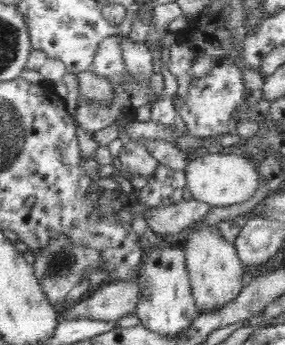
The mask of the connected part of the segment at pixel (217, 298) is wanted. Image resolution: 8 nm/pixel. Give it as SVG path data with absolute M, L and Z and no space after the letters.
M204 225L192 229L182 247L195 306L199 313L206 314L206 311L220 311L228 303L238 299L238 295L247 285L244 279L247 267L240 261L234 244L228 243L213 229L212 225Z

